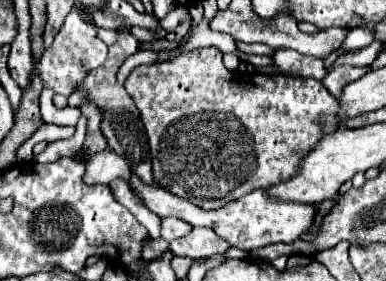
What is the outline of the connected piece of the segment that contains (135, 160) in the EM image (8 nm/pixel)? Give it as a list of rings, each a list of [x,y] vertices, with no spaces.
[[[119,27],[117,29],[117,41],[109,47],[109,55],[107,55],[105,63],[85,75],[81,87],[77,87],[77,91],[73,95],[69,95],[67,103],[69,103],[69,107],[77,107],[79,109],[83,105],[81,103],[83,101],[83,95],[81,93],[85,93],[85,97],[89,97],[99,107],[99,111],[101,111],[101,133],[109,141],[109,149],[115,151],[121,157],[127,157],[127,163],[131,165],[131,169],[135,173],[139,173],[141,181],[147,181],[147,183],[155,185],[153,183],[153,173],[151,173],[149,143],[147,143],[147,133],[145,133],[143,121],[139,117],[139,111],[137,111],[133,99],[127,95],[125,87],[115,77],[117,71],[119,71],[119,67],[123,65],[123,61],[129,55],[137,53],[137,51],[141,51],[141,43],[129,33],[129,27]]]

